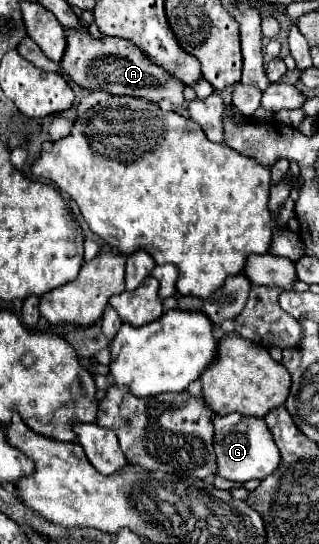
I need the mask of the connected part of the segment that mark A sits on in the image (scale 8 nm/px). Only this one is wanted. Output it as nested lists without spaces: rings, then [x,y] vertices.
[[[66,29],[66,53],[60,61],[64,73],[82,89],[88,91],[106,91],[112,95],[132,95],[142,101],[160,103],[162,99],[168,99],[172,105],[184,103],[184,85],[182,81],[174,79],[170,73],[166,73],[162,67],[154,65],[134,43],[118,37],[104,37],[94,39],[88,29]]]

